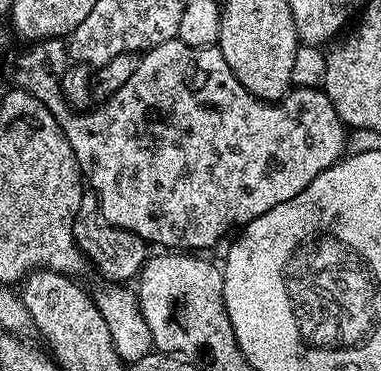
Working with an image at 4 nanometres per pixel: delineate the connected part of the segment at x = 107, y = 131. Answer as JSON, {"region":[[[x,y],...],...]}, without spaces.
{"region":[[[174,40],[144,51],[140,55],[131,80],[127,80],[127,84],[123,84],[123,88],[119,88],[110,98],[78,113],[76,115],[77,132],[69,128],[66,129],[65,135],[75,152],[75,160],[79,164],[88,189],[97,196],[97,206],[101,210],[101,215],[110,224],[130,230],[132,234],[139,235],[147,244],[153,245],[154,242],[155,245],[161,246],[157,248],[181,247],[189,252],[205,252],[208,246],[215,245],[224,234],[231,233],[232,235],[234,231],[245,227],[251,220],[263,216],[263,212],[269,212],[271,208],[299,196],[299,192],[303,192],[303,188],[307,188],[307,184],[311,184],[311,180],[319,176],[319,172],[340,162],[346,153],[347,127],[335,112],[324,89],[297,89],[290,89],[279,102],[265,102],[262,98],[256,98],[251,92],[247,92],[243,84],[239,84],[235,72],[231,72],[227,60],[223,60],[223,52],[216,46],[188,46]]]}

